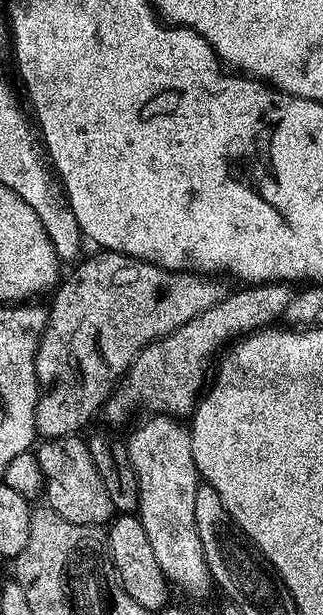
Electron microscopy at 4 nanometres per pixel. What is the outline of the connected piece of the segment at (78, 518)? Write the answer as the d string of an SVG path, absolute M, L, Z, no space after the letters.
M70 434L64 438L48 438L37 446L37 457L43 473L43 494L46 505L50 506L57 516L69 520L69 524L85 524L102 527L116 517L113 500L105 493L105 484L101 484L101 476L97 476L97 464L93 464L93 456L89 452L86 441L82 437Z

